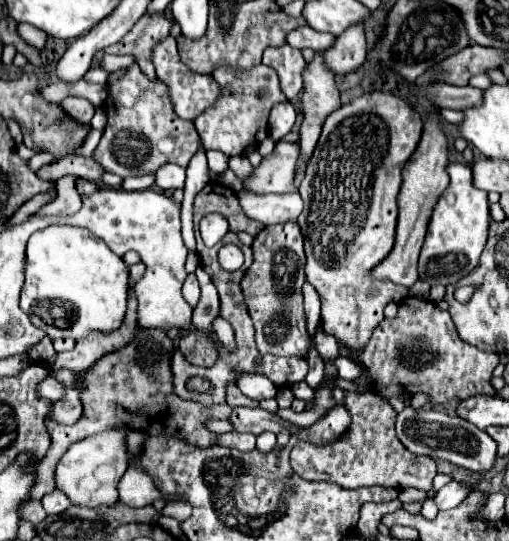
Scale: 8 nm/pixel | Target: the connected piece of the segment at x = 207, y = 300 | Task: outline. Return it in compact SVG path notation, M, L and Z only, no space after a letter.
M197 260L195 276L201 286L201 300L199 300L199 306L193 310L193 326L199 326L199 328L205 328L207 332L213 332L211 322L215 316L219 316L219 296L217 296L217 290L213 286L209 274L203 270L199 260Z

